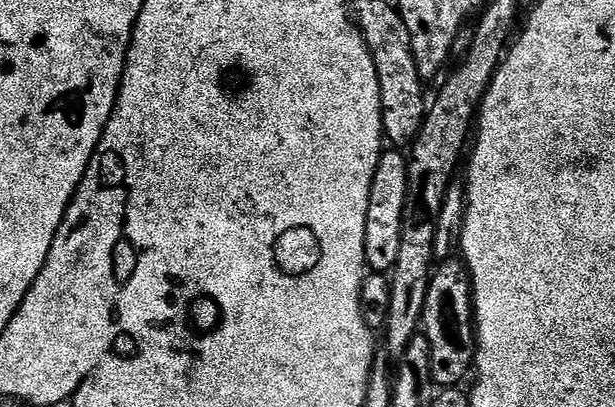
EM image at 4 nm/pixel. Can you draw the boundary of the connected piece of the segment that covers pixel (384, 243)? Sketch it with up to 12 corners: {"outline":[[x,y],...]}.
{"outline":[[380,155],[370,184],[364,260],[388,274],[402,245],[407,157]]}

